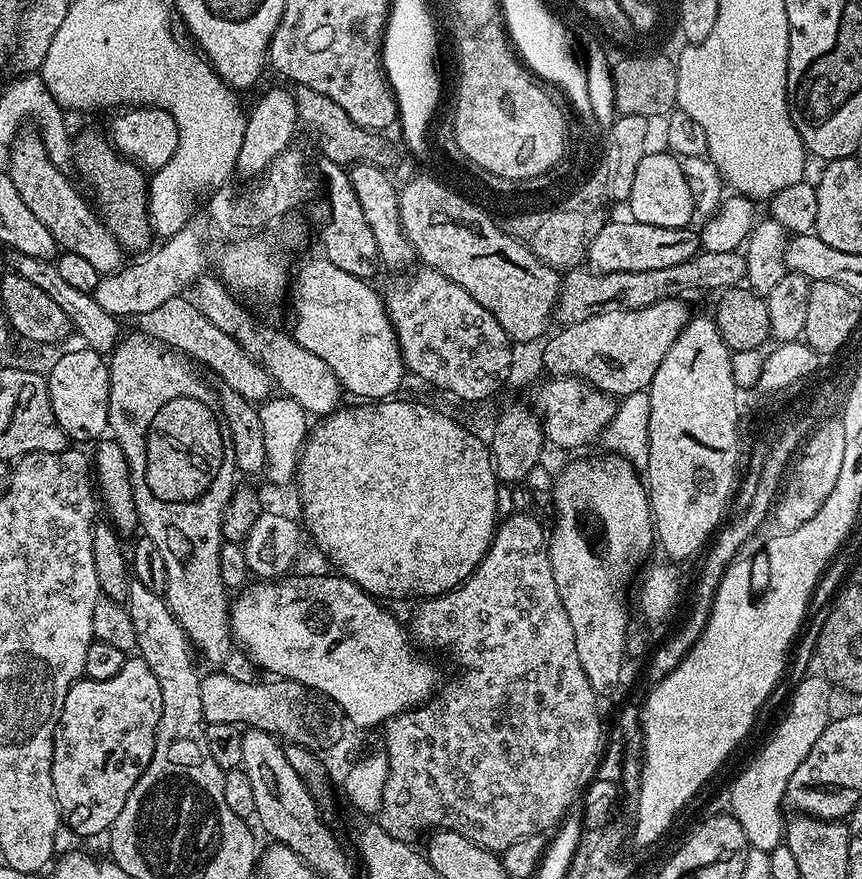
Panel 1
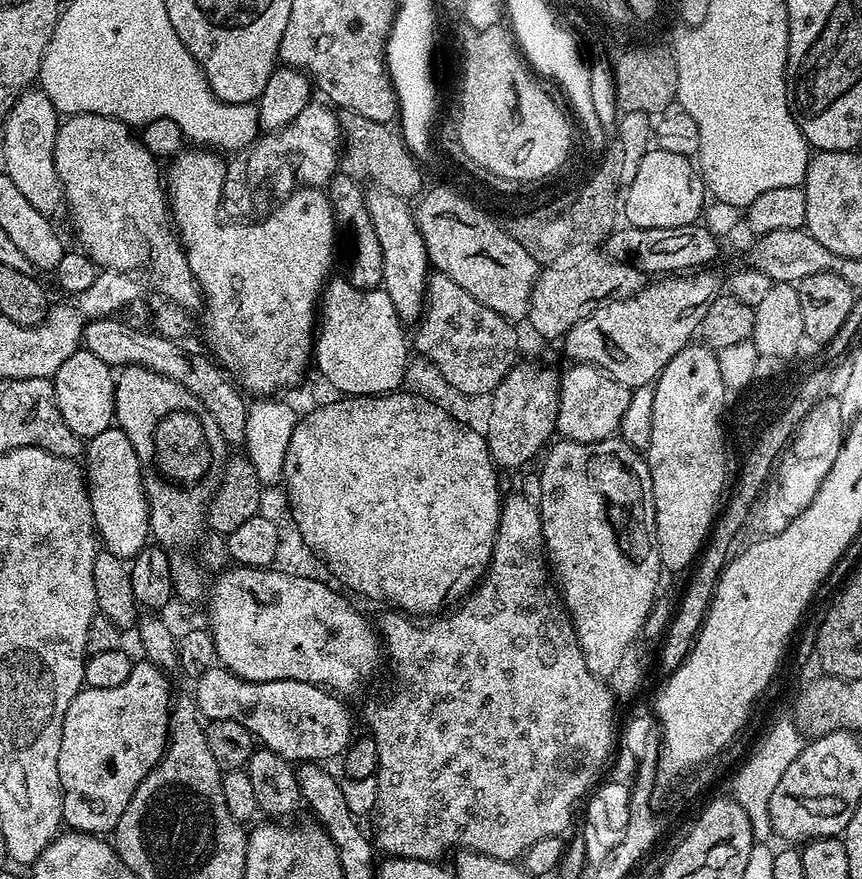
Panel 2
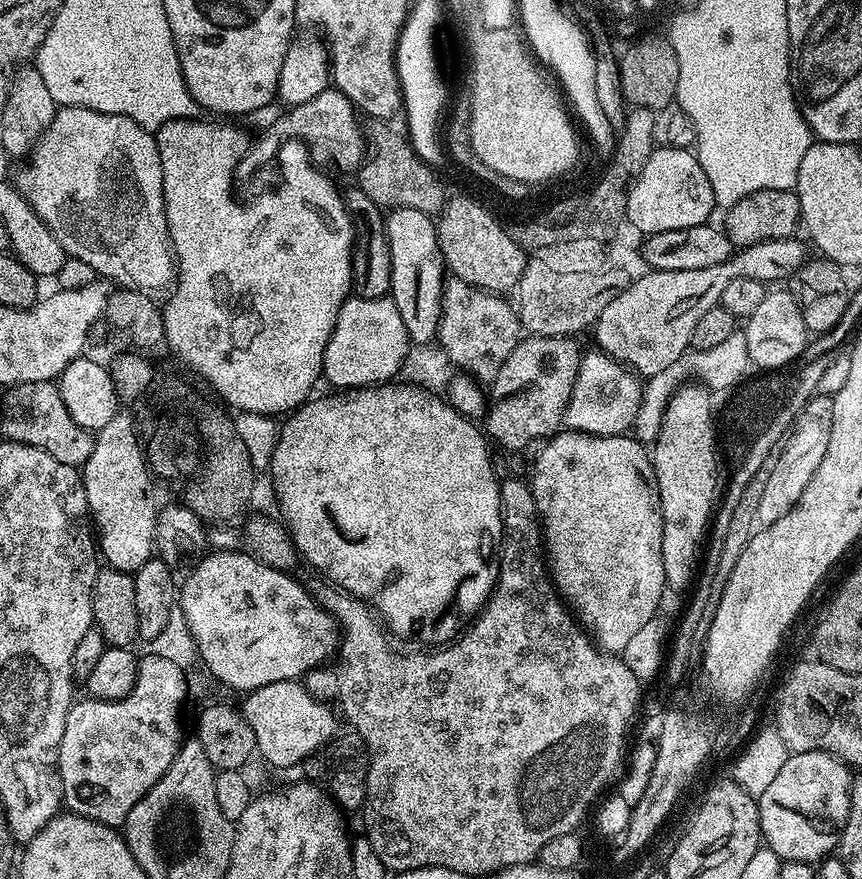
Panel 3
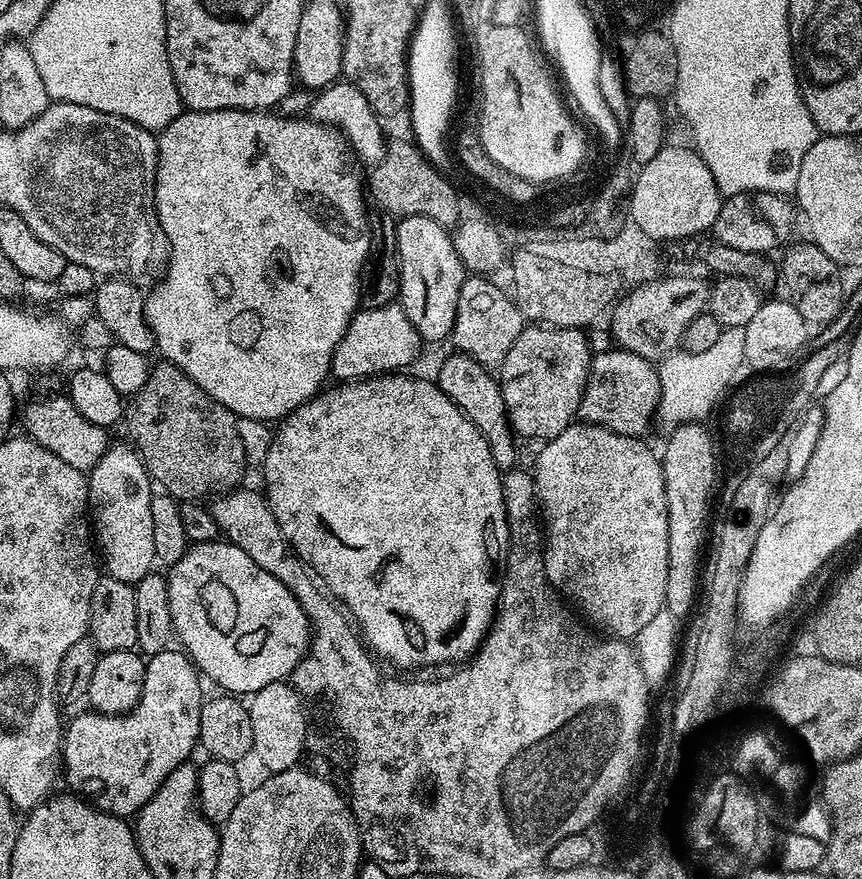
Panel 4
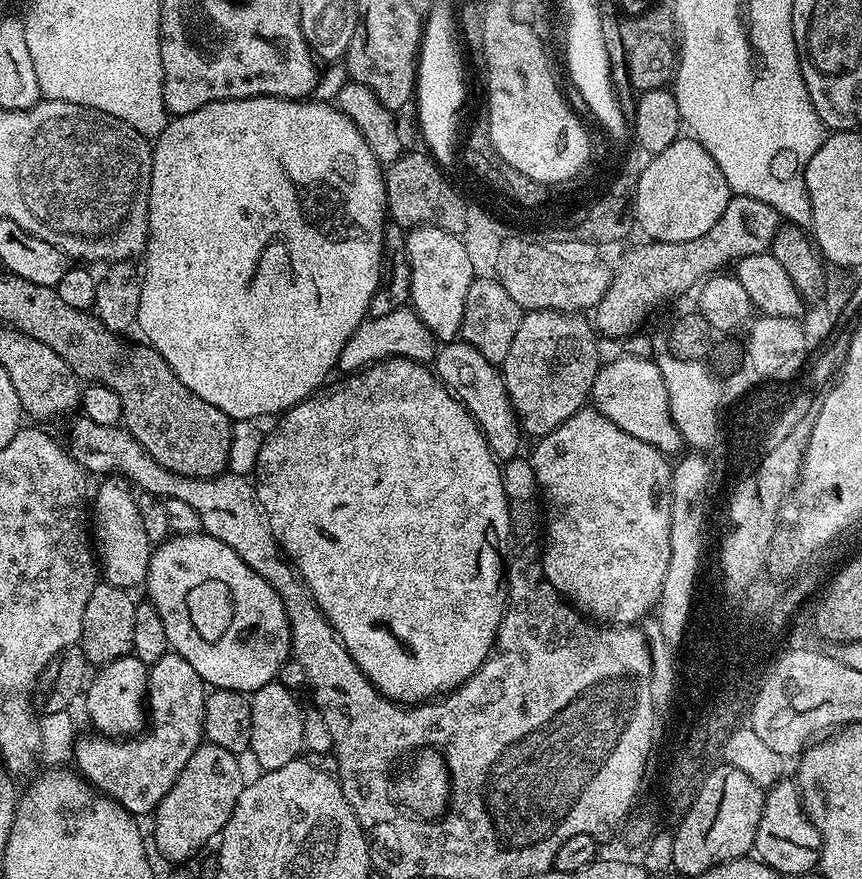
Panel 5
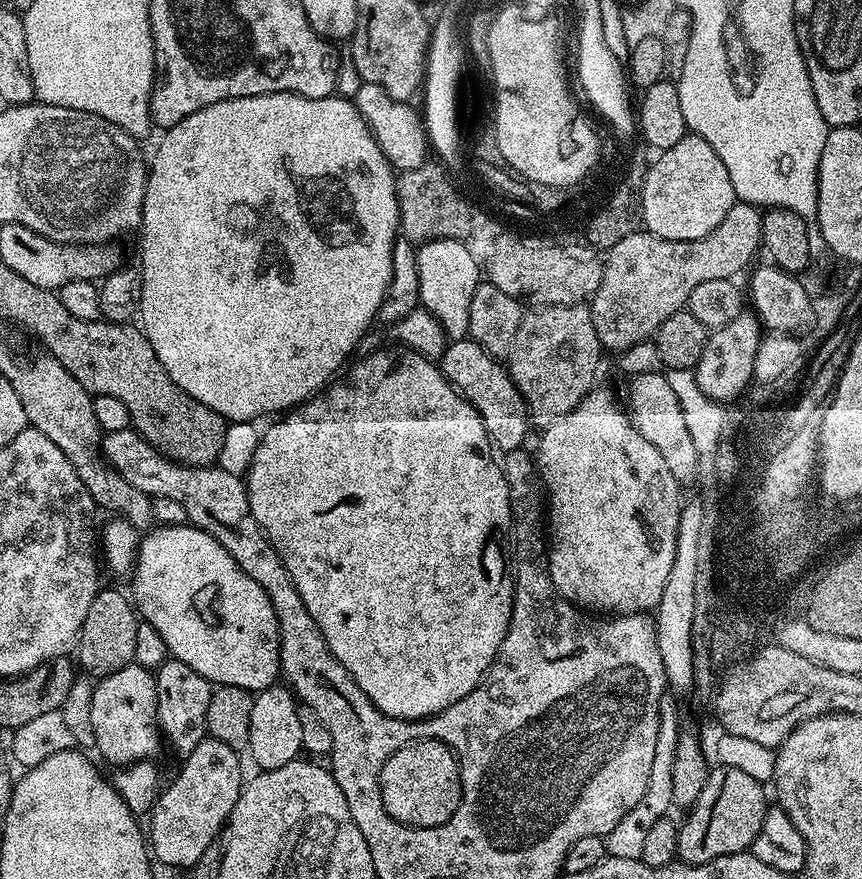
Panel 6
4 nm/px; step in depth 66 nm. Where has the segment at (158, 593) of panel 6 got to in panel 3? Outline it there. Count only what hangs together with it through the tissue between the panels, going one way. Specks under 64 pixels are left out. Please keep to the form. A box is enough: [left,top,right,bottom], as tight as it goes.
[178,550,342,694]

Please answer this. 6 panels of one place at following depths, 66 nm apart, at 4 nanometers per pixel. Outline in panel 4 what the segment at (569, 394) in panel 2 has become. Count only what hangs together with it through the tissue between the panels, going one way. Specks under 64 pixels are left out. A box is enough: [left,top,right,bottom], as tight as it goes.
[577,346,660,438]

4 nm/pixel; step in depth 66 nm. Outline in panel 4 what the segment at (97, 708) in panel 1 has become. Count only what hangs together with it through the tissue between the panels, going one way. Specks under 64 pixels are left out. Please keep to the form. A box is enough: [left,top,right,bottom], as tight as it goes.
[62,646,202,818]

